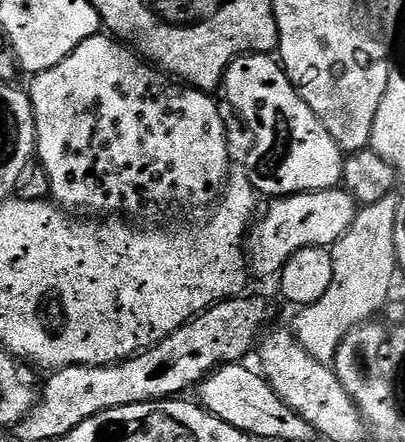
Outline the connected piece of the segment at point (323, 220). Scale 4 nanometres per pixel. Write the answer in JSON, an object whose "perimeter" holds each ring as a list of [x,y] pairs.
{"perimeter":[[[341,187],[321,189],[315,193],[293,193],[291,197],[280,197],[269,204],[266,214],[265,209],[261,214],[262,222],[260,217],[256,231],[248,237],[248,265],[253,276],[255,273],[258,277],[281,274],[288,259],[292,259],[292,255],[304,247],[335,245],[352,227],[360,208],[352,194]]]}

